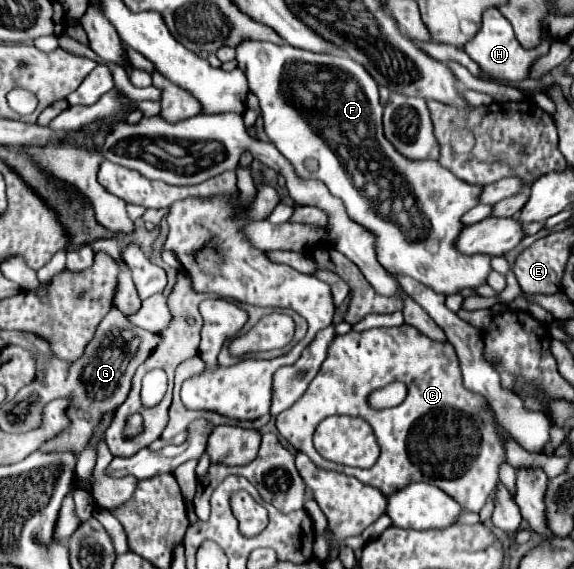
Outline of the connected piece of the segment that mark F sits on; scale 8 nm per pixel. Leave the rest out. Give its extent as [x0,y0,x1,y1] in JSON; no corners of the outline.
[236,39,492,295]

